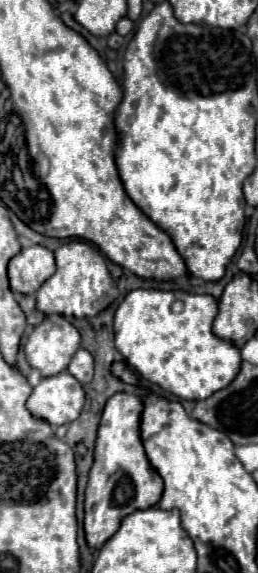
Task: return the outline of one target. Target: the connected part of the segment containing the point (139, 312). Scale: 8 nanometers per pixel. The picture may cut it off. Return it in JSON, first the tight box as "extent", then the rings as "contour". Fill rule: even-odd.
{"extent":[115,290,241,400],"contour":[[[131,290],[115,312],[115,346],[123,358],[141,374],[143,380],[161,386],[165,392],[181,400],[205,400],[213,392],[225,388],[233,376],[237,376],[241,366],[239,350],[231,342],[221,340],[211,332],[215,314],[217,302],[211,296],[187,294],[183,290]],[[175,302],[183,302],[181,312],[171,310]]]}

